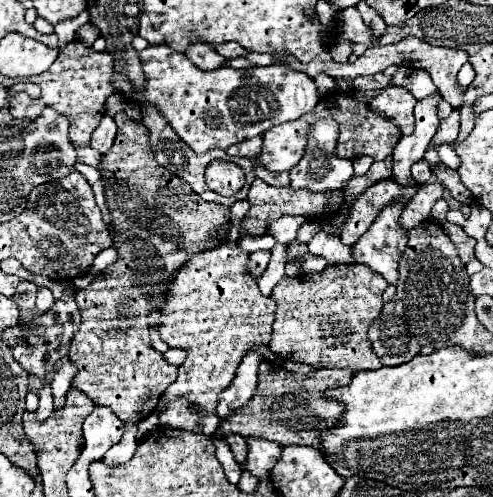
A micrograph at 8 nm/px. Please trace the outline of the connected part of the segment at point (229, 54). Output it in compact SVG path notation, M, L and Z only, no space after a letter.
M235 42L219 44L219 46L215 46L215 50L217 50L221 56L225 56L225 58L235 58L235 56L243 56L243 54L245 54L245 50L243 50L239 44L235 44Z

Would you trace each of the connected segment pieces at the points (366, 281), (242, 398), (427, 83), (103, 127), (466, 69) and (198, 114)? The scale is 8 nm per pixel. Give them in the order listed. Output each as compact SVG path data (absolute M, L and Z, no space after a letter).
M335 264L307 278L285 276L275 288L277 302L273 342L269 350L283 360L313 364L315 368L349 368L351 372L381 366L367 332L383 308L381 294L389 284L363 264Z
M249 352L243 362L239 364L239 372L235 376L235 380L231 382L231 388L227 388L223 392L223 396L219 396L219 408L217 408L217 416L219 418L227 418L231 412L243 408L259 382L259 364L267 362L267 358L259 352Z
M401 66L399 72L391 78L391 84L407 88L417 98L423 98L423 96L429 96L431 92L435 92L435 84L425 70L411 70L405 66Z
M103 116L103 120L99 122L99 126L95 128L95 132L91 136L91 148L105 154L115 140L115 132L117 132L115 120L111 116Z
M469 62L463 64L461 70L459 70L459 74L457 74L457 82L459 82L459 86L461 86L461 88L467 88L467 86L473 82L473 78L475 78L473 66L471 66Z
M165 44L149 46L141 54L141 60L147 80L145 94L141 98L155 104L181 140L197 154L205 154L213 148L227 150L241 140L261 136L275 124L303 116L319 102L313 78L283 64L243 70L231 66L199 70L185 54L173 52Z

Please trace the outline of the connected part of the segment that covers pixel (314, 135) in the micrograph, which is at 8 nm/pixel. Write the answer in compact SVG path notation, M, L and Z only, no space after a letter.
M331 118L317 120L311 126L311 132L307 136L307 150L305 150L303 158L299 160L299 164L295 168L291 168L291 186L293 188L337 190L337 188L347 186L347 180L353 176L353 166L351 166L351 160L341 160L335 156L337 138L339 138L339 126Z

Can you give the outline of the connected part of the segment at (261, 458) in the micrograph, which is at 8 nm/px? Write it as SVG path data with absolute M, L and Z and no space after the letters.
M247 438L247 444L249 444L249 456L245 470L249 470L257 478L267 478L271 474L271 468L279 462L283 448L275 442L259 438Z

